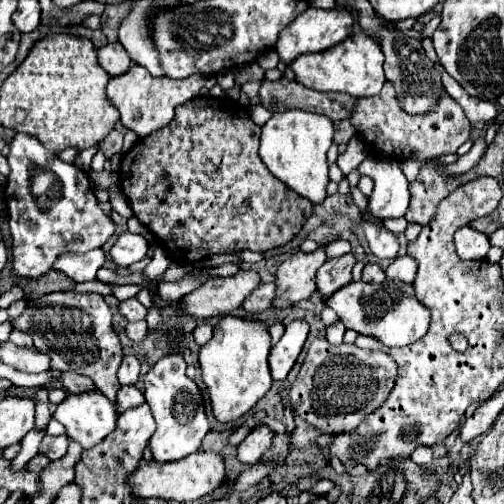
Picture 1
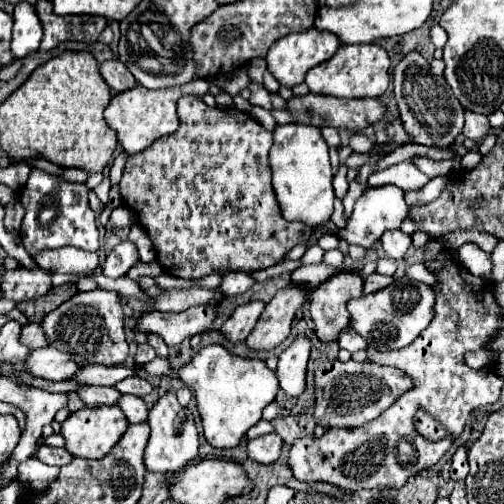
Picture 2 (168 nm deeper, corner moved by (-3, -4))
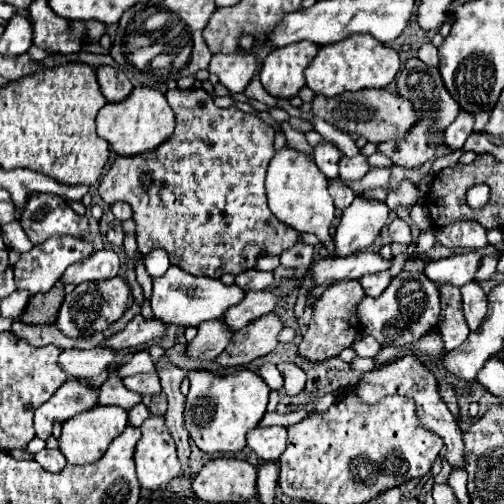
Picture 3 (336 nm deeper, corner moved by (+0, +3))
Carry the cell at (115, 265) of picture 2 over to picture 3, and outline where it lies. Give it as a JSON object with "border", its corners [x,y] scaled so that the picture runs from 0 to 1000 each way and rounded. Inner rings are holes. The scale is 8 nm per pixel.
{"border":[[[190,496],[175,516],[143,524],[135,540],[119,552],[127,563],[163,563],[175,556],[214,556],[226,552],[238,536],[238,516],[226,496]]]}

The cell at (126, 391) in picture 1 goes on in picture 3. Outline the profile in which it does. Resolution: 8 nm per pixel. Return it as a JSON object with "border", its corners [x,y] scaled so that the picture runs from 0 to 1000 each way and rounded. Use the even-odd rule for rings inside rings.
{"border":[[[274,802],[274,806],[266,806],[262,810],[262,817],[254,817],[254,829],[258,829],[258,841],[262,845],[278,845],[290,829],[298,825],[298,813],[294,813],[294,806],[290,802]]]}

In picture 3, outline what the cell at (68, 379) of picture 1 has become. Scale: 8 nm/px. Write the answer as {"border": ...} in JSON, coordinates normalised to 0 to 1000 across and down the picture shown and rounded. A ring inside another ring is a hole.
{"border":[[[226,742],[198,766],[198,802],[206,806],[238,806],[246,813],[262,813],[278,798],[286,798],[286,790],[278,782],[258,778],[242,762],[242,750]]]}

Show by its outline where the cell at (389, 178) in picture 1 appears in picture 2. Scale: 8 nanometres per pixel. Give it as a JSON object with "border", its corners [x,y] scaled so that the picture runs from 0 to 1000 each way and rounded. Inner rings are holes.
{"border":[[[760,367],[760,371],[732,371],[708,399],[704,399],[704,415],[700,427],[692,435],[692,446],[685,458],[677,458],[677,474],[685,474],[688,482],[704,482],[716,486],[724,494],[736,494],[740,478],[748,478],[764,458],[772,454],[792,454],[796,442],[804,438],[812,423],[812,411],[804,403],[804,379],[792,375],[788,367]]]}

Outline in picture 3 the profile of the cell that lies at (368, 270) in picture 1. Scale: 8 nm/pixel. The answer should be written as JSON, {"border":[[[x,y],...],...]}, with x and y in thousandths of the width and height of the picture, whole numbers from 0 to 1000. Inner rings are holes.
{"border":[[[746,540],[746,544],[722,548],[722,552],[714,556],[714,563],[718,563],[718,571],[722,571],[722,579],[726,579],[730,587],[750,591],[750,587],[766,575],[766,567],[774,563],[774,556],[778,556],[774,540]]]}

